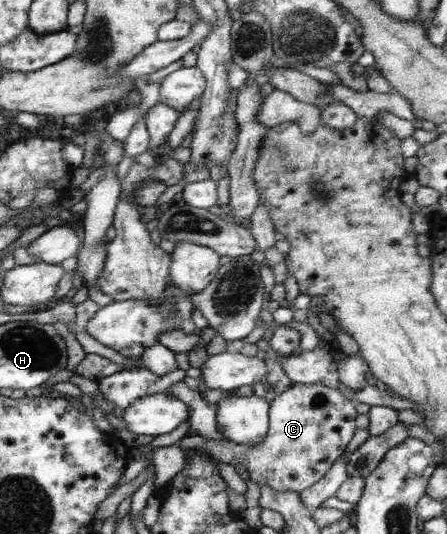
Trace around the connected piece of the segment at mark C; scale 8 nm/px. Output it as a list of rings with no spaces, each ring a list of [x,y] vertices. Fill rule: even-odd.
[[[293,383],[270,402],[270,430],[262,443],[240,447],[231,441],[193,434],[180,439],[178,444],[183,451],[206,450],[215,461],[233,467],[239,465],[242,452],[247,459],[243,465],[253,482],[263,482],[279,492],[301,493],[321,480],[345,452],[357,428],[355,418],[355,404],[343,398],[340,391],[325,384]]]

